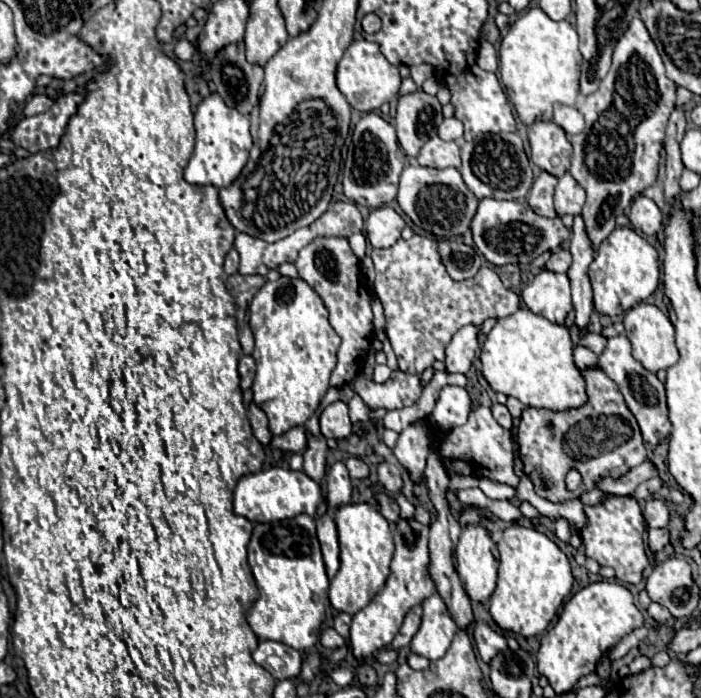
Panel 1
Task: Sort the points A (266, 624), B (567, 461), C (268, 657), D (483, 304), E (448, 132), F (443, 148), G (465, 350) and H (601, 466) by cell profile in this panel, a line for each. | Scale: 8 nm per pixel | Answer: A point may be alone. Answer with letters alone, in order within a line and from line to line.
A
B H
C
D
E
F
G

